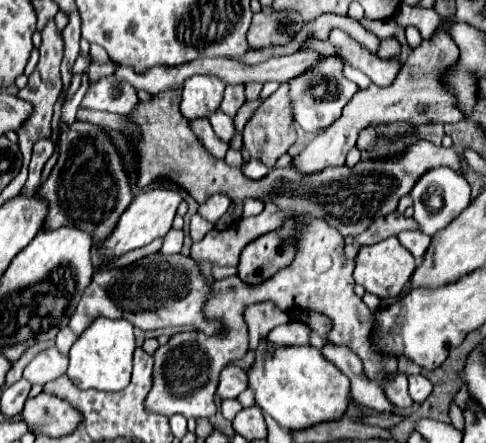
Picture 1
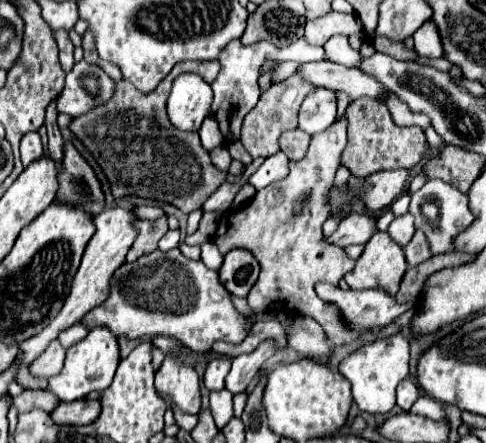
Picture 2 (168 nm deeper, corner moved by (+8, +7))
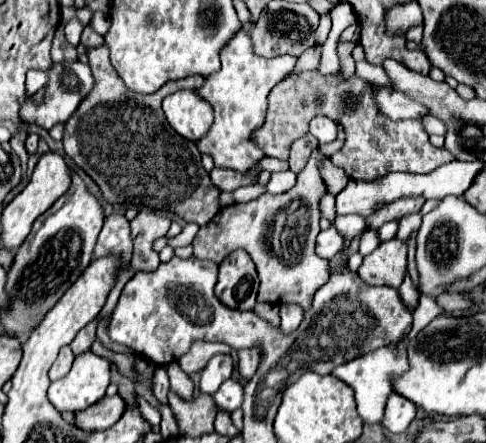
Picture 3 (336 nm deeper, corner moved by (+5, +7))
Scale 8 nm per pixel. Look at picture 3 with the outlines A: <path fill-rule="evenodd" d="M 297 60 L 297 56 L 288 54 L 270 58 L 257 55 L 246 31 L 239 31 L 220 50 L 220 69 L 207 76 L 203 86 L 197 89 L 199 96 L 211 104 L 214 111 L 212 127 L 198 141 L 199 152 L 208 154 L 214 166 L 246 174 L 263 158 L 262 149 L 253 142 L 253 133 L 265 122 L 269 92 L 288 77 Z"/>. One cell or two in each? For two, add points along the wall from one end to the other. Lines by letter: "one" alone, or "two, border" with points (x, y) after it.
A: one

